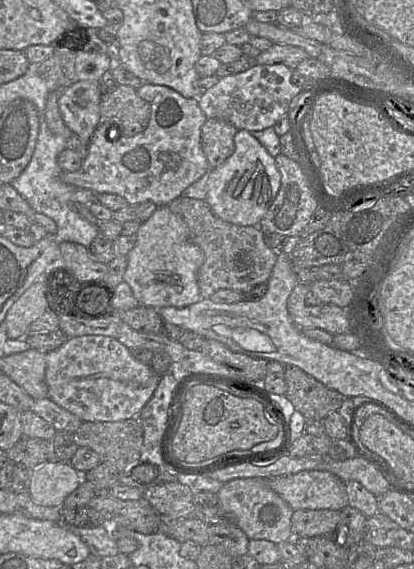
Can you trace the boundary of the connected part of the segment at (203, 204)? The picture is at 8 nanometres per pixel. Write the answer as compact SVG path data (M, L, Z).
M179 196L168 207L184 219L191 241L204 252L204 263L198 270L202 298L209 298L219 289L247 293L257 284L268 281L278 254L267 246L258 225L241 226L224 221L213 213L205 200Z

